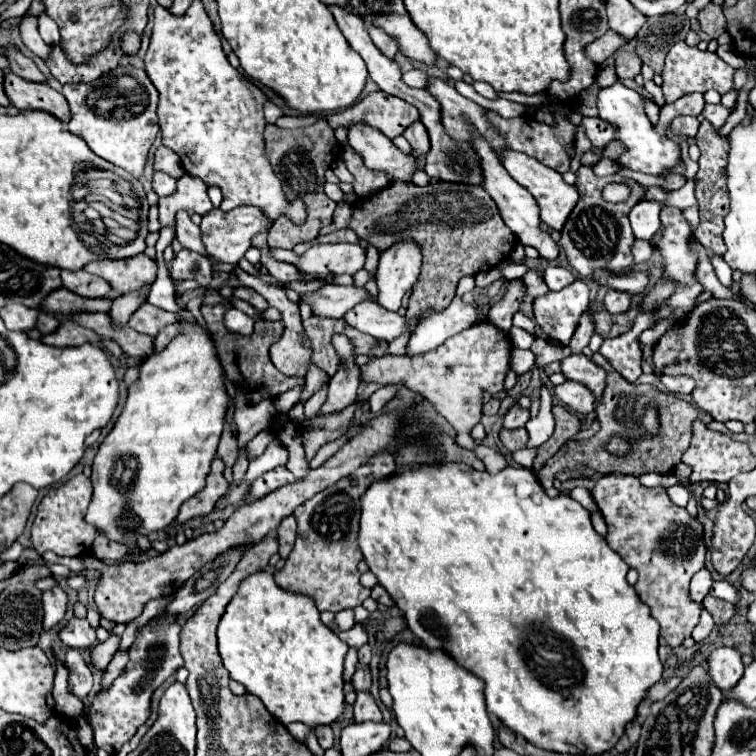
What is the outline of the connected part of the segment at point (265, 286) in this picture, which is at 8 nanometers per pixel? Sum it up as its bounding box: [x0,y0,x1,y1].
[233,267,311,376]

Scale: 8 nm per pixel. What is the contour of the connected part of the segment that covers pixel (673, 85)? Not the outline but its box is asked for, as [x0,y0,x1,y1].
[663,42,735,103]

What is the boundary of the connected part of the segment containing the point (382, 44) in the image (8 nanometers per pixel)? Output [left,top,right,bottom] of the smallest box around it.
[369,28,397,58]

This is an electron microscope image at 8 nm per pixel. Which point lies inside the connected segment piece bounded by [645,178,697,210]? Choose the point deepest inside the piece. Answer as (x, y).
(684, 197)

